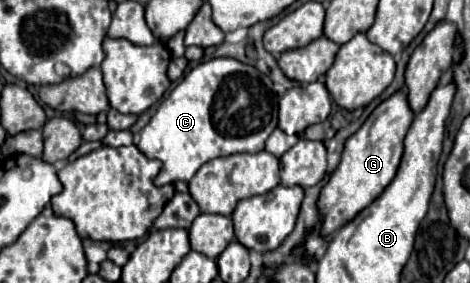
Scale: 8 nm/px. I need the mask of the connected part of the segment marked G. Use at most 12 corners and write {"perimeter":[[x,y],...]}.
{"perimeter":[[399,89],[347,139],[319,197],[333,235],[391,183],[415,113]]}

